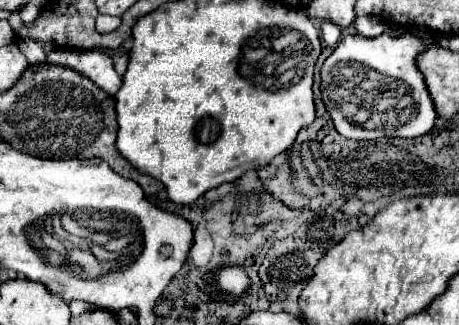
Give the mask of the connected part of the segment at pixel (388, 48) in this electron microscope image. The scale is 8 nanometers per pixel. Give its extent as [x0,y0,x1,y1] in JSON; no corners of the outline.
[320,34,438,140]

